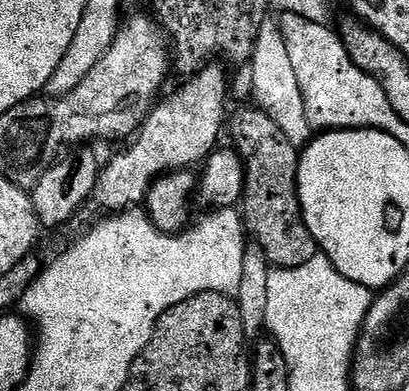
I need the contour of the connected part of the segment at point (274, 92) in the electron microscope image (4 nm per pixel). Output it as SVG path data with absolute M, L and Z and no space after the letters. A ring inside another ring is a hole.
M269 17L261 25L261 33L257 33L255 52L249 60L251 67L251 91L255 94L254 106L264 111L296 145L306 145L313 138L313 128L309 125L309 117L305 117L305 97L301 97L301 85L297 85L297 77L293 73L293 65L289 61L289 49L285 37L279 28L279 19Z

